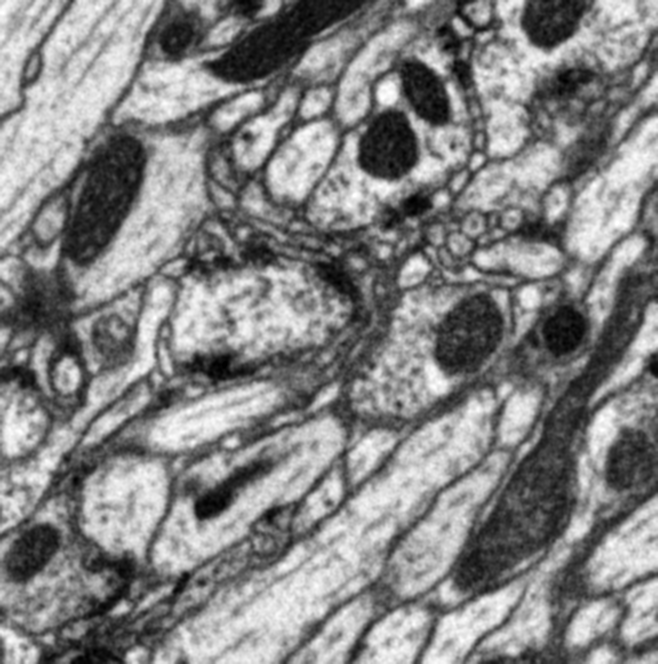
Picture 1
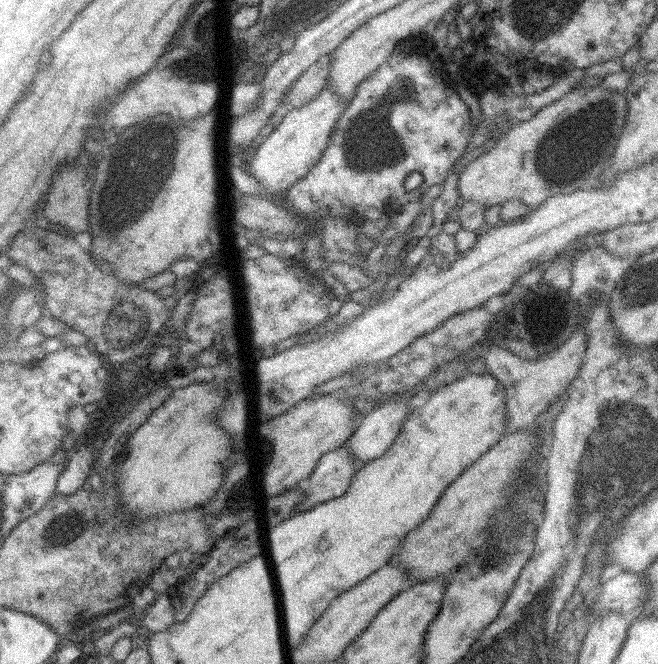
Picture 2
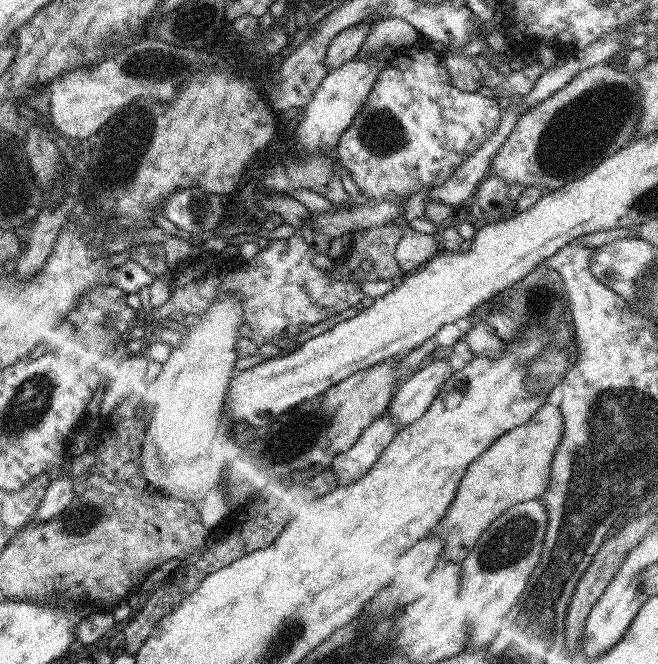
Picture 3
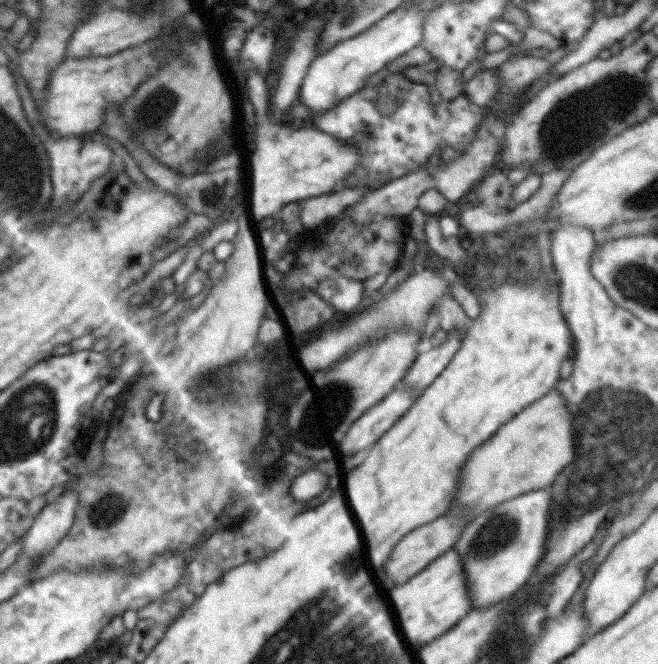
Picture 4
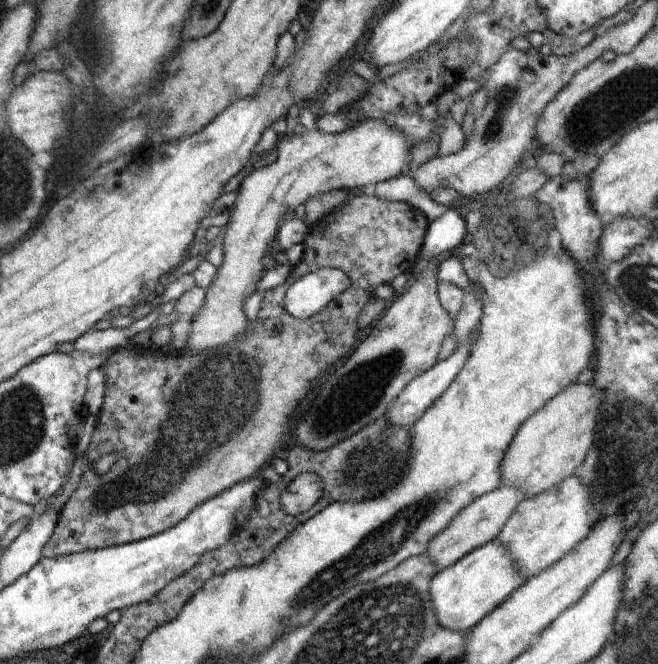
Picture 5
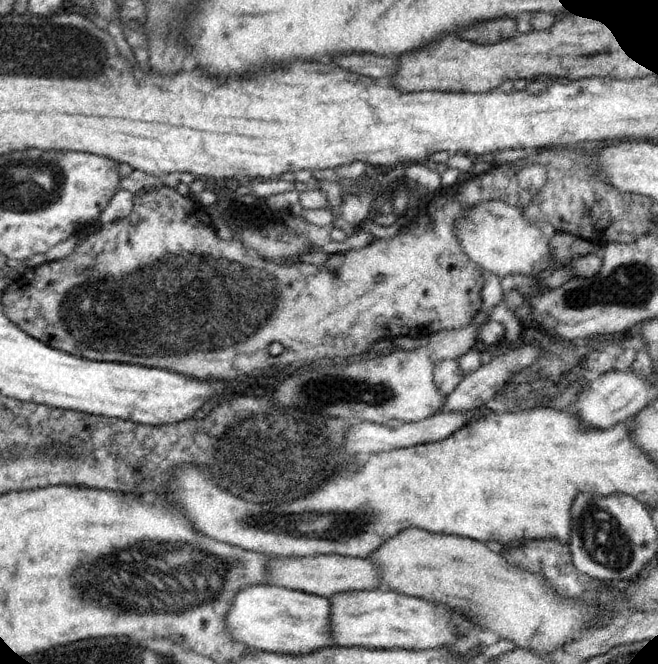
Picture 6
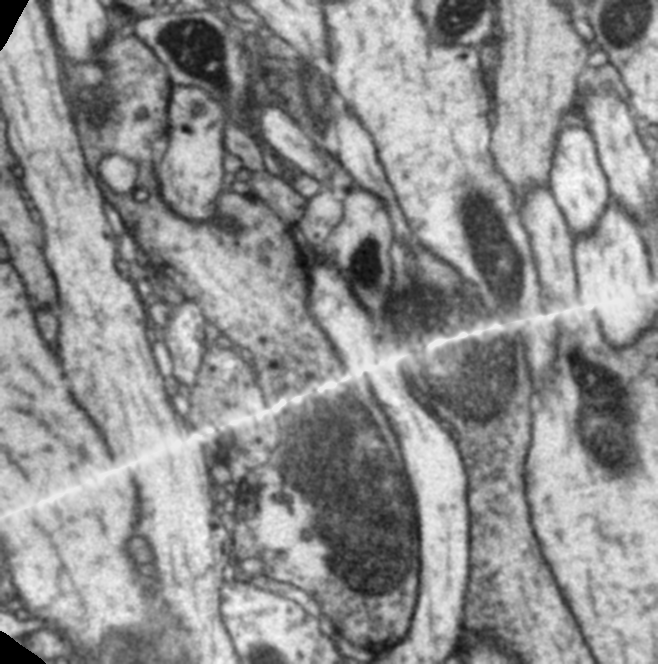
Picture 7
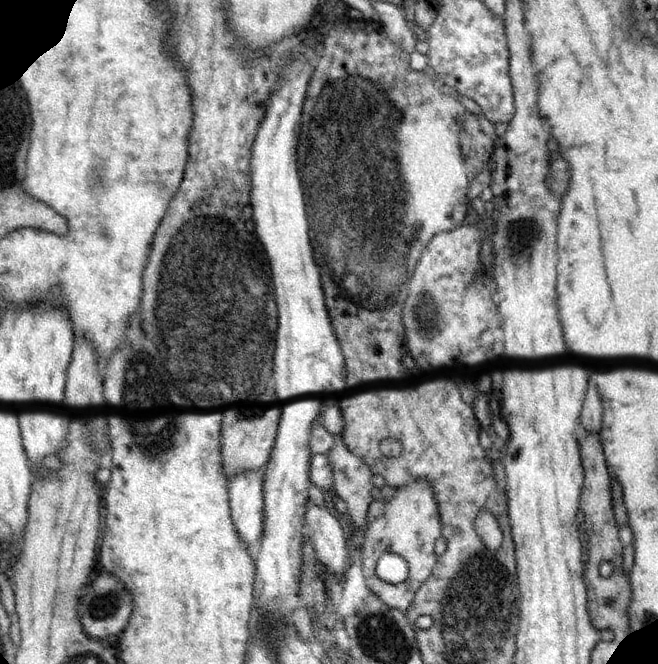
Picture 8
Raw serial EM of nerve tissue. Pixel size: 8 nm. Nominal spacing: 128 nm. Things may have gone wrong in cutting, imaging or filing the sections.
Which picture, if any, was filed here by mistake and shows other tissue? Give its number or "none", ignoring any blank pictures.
none

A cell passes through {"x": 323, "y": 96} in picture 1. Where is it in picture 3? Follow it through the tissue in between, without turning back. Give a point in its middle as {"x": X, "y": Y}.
{"x": 345, "y": 46}

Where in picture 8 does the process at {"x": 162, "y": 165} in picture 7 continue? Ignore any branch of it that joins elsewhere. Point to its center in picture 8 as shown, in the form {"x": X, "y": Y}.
{"x": 410, "y": 526}

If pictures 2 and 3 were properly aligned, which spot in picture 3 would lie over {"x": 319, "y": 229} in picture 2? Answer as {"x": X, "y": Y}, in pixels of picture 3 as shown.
{"x": 338, "y": 224}

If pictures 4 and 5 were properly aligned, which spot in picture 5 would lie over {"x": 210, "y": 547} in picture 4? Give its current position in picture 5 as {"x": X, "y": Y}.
{"x": 192, "y": 545}

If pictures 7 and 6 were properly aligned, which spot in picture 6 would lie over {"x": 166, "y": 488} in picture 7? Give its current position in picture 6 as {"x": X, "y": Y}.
{"x": 216, "y": 129}

